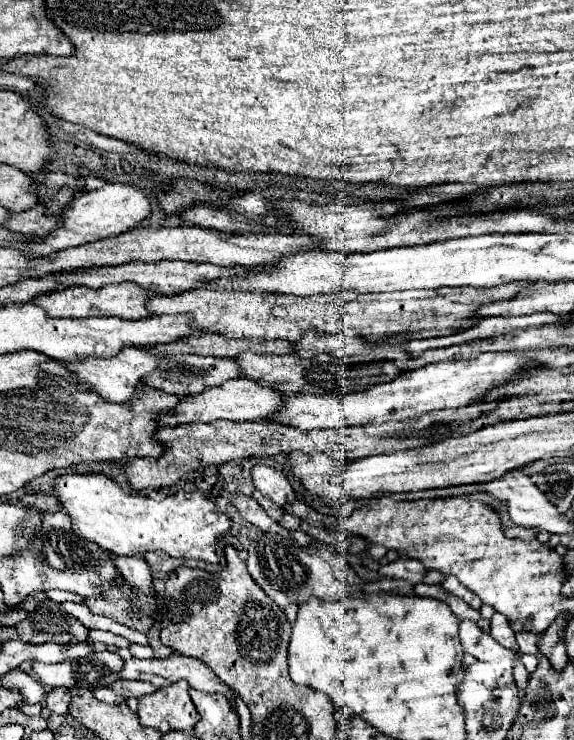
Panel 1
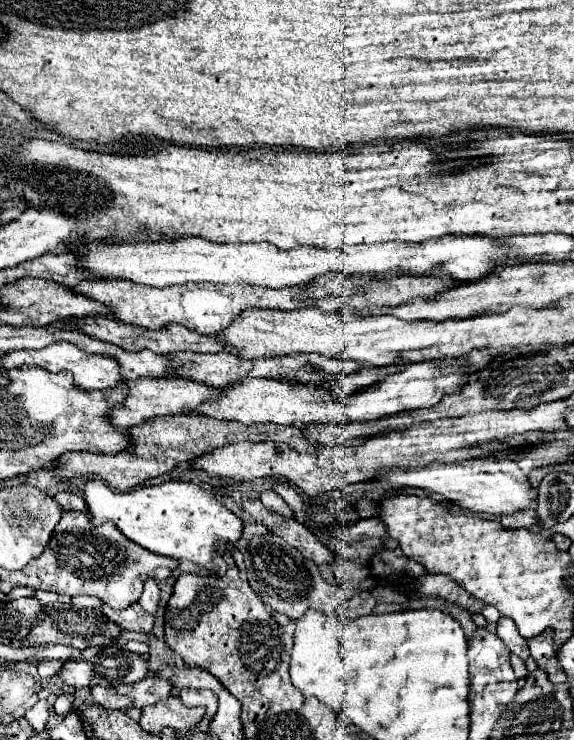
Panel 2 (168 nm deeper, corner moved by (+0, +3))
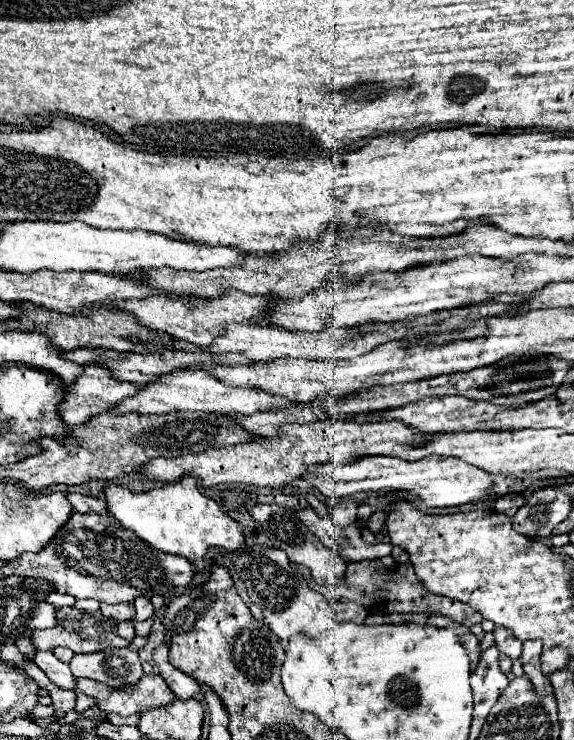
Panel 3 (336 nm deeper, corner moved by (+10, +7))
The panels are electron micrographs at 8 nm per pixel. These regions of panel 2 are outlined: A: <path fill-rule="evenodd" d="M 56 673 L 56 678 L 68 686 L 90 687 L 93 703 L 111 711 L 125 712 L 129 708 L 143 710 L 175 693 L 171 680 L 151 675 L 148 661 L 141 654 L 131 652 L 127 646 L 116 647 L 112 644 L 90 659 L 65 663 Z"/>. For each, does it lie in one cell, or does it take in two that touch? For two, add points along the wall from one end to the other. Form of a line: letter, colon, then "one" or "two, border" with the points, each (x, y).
A: two, border (149, 673), (145, 678), (136, 682), (109, 687), (95, 684), (90, 688)

